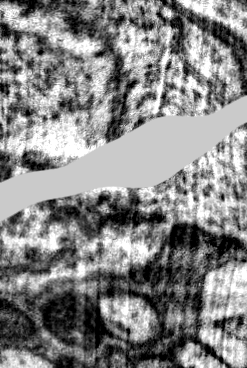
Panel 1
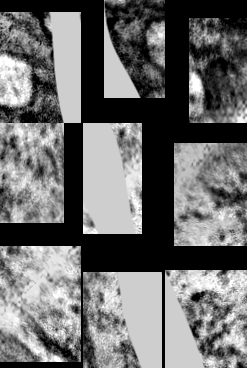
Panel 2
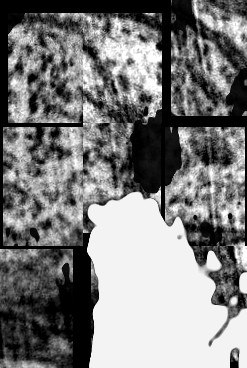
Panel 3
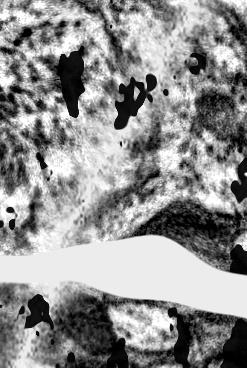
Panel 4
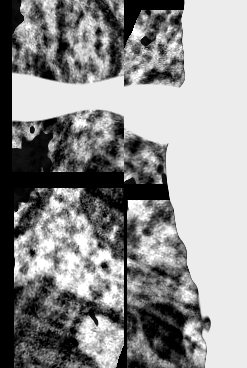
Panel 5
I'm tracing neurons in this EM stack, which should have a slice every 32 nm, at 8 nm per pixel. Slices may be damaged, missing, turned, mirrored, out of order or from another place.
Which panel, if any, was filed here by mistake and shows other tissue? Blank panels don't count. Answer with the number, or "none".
none

